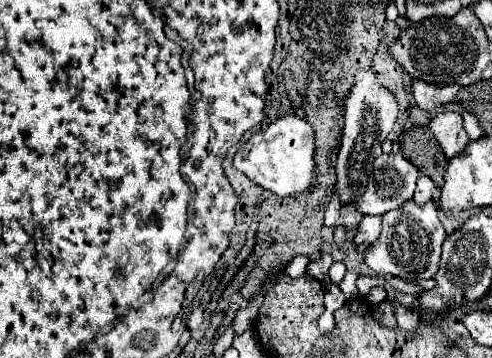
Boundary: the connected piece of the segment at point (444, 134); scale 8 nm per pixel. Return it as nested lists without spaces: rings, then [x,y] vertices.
[[[449,111],[437,113],[429,121],[427,129],[433,133],[435,141],[439,143],[447,159],[455,157],[469,143],[469,137],[463,129],[463,117],[459,113],[449,113]]]

